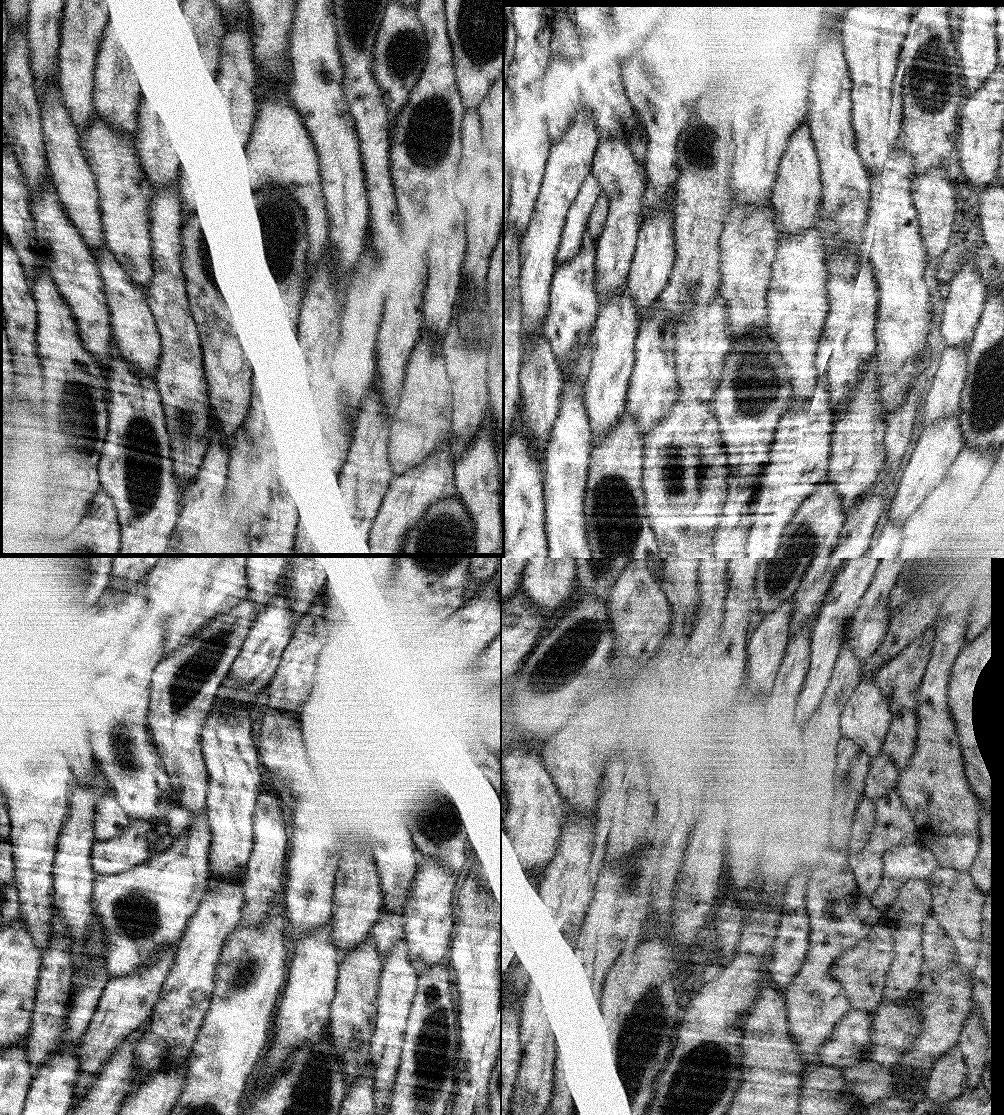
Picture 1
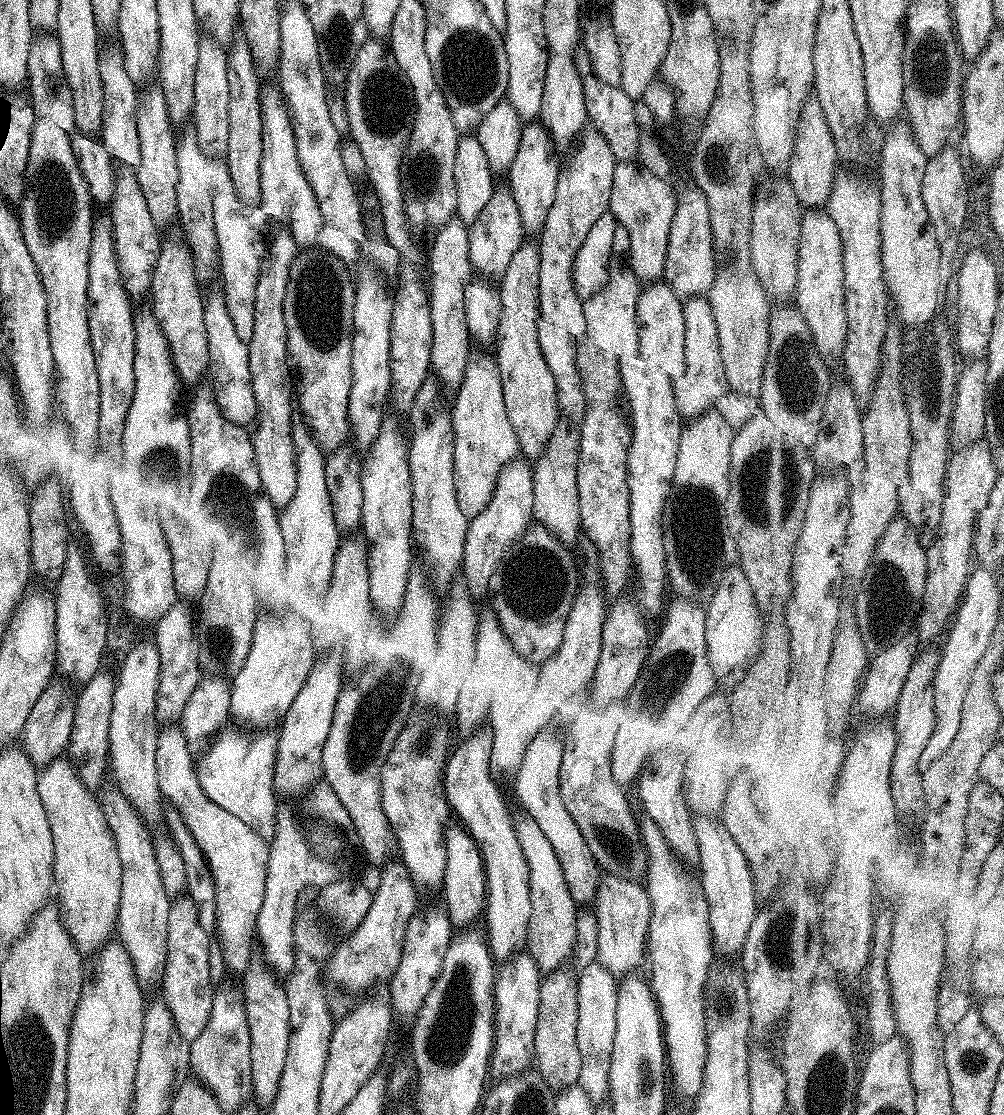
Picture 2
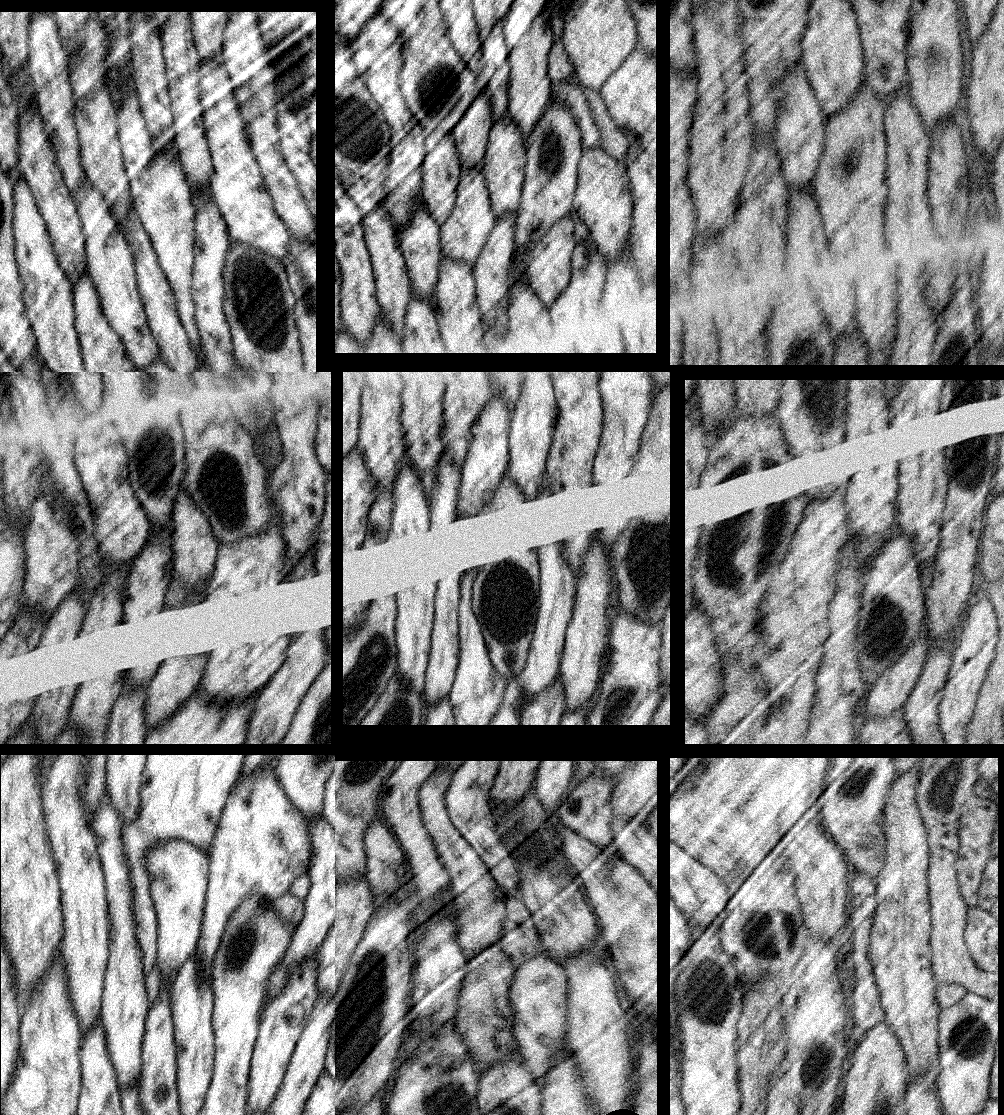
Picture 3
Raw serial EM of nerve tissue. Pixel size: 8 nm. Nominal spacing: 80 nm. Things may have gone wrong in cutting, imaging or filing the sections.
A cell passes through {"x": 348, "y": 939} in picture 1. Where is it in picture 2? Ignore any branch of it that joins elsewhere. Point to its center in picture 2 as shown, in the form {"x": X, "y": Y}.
{"x": 551, "y": 929}

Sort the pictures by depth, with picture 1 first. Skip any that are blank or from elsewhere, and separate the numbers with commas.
1, 2, 3

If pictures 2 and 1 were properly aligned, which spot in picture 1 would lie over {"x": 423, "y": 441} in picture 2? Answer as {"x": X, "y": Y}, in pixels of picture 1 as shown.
{"x": 373, "y": 381}

